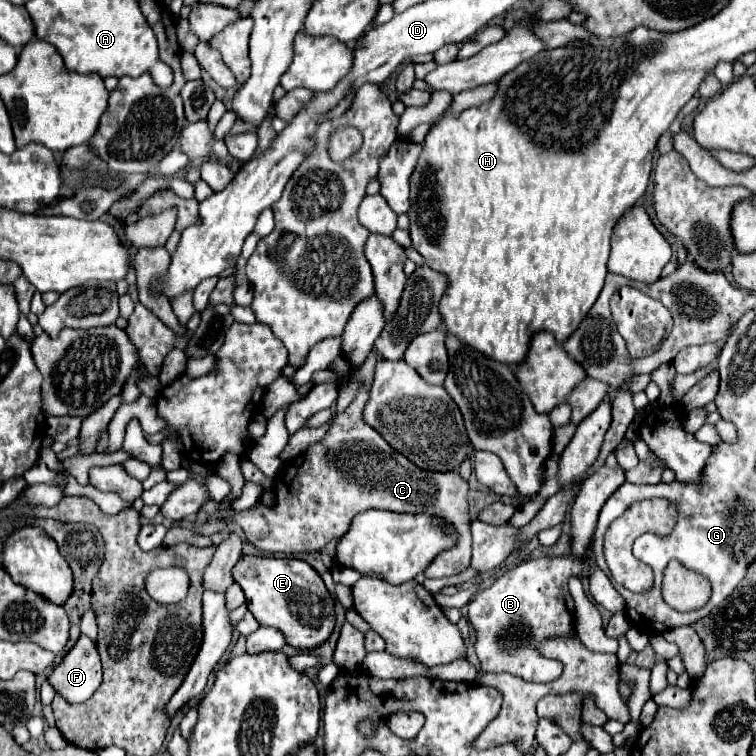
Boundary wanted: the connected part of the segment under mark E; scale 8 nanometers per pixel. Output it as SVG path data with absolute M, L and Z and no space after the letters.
M243 556L235 566L233 578L243 588L249 612L257 622L279 628L293 648L311 650L331 636L335 628L335 602L321 576L307 562L295 558Z

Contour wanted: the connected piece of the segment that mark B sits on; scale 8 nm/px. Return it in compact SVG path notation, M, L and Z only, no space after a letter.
M569 556L527 560L471 600L469 622L477 630L475 650L483 672L507 672L529 682L551 682L561 674L563 664L539 656L537 646L545 638L571 634L575 604L567 580L577 572L589 572L589 566L583 560L573 562Z

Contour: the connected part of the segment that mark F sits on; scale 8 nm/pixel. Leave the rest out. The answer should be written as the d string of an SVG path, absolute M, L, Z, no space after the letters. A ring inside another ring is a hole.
M81 634L77 644L65 654L65 658L49 674L53 688L71 704L87 700L101 684L103 670L95 642Z

